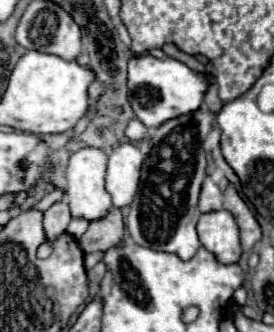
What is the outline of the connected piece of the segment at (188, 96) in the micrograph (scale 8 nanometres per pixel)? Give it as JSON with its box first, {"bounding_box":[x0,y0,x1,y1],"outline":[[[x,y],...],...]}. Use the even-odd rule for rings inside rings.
{"bounding_box":[128,55,208,127],"outline":[[[152,55],[130,57],[128,61],[128,97],[136,117],[146,127],[158,127],[160,123],[174,119],[178,115],[196,111],[202,107],[204,93],[208,89],[206,77],[188,69],[176,59],[156,59]]]}

